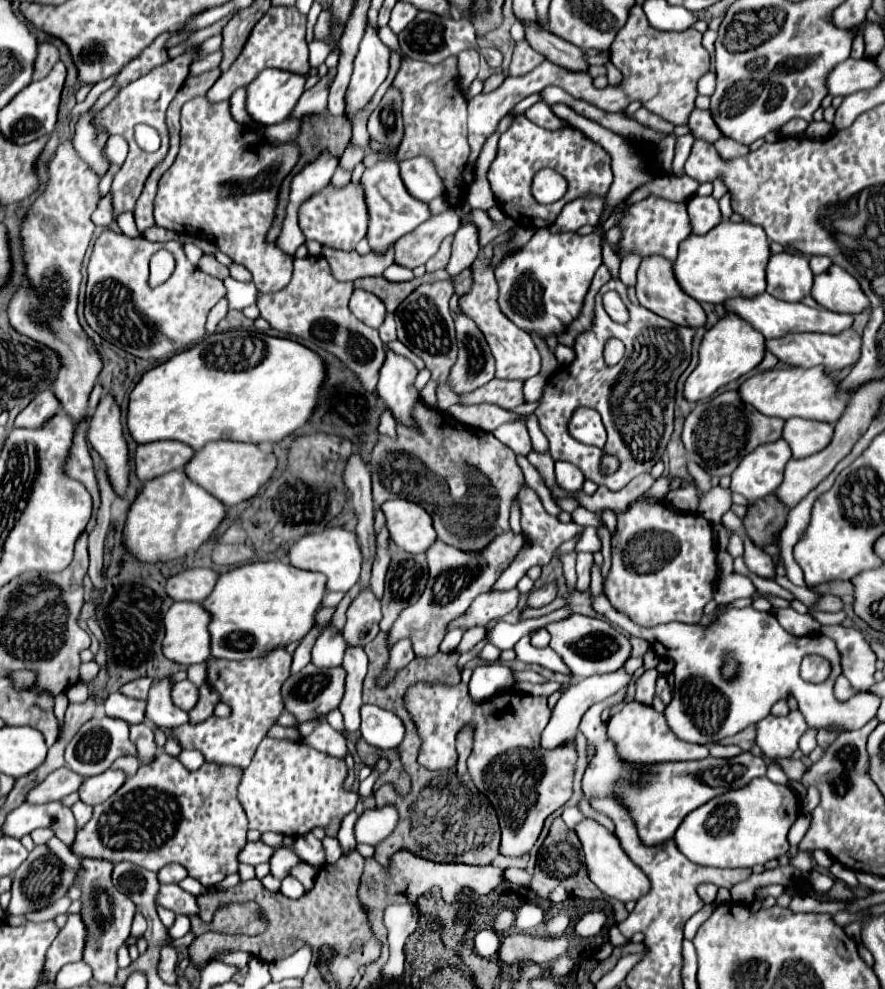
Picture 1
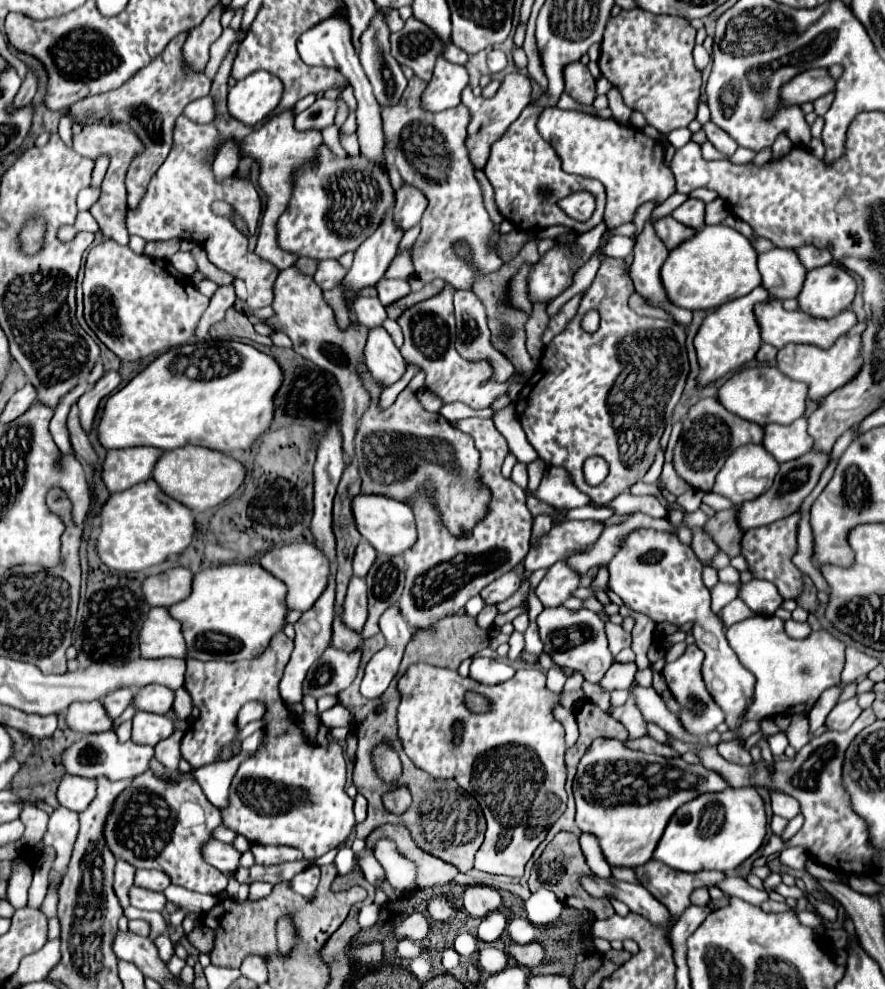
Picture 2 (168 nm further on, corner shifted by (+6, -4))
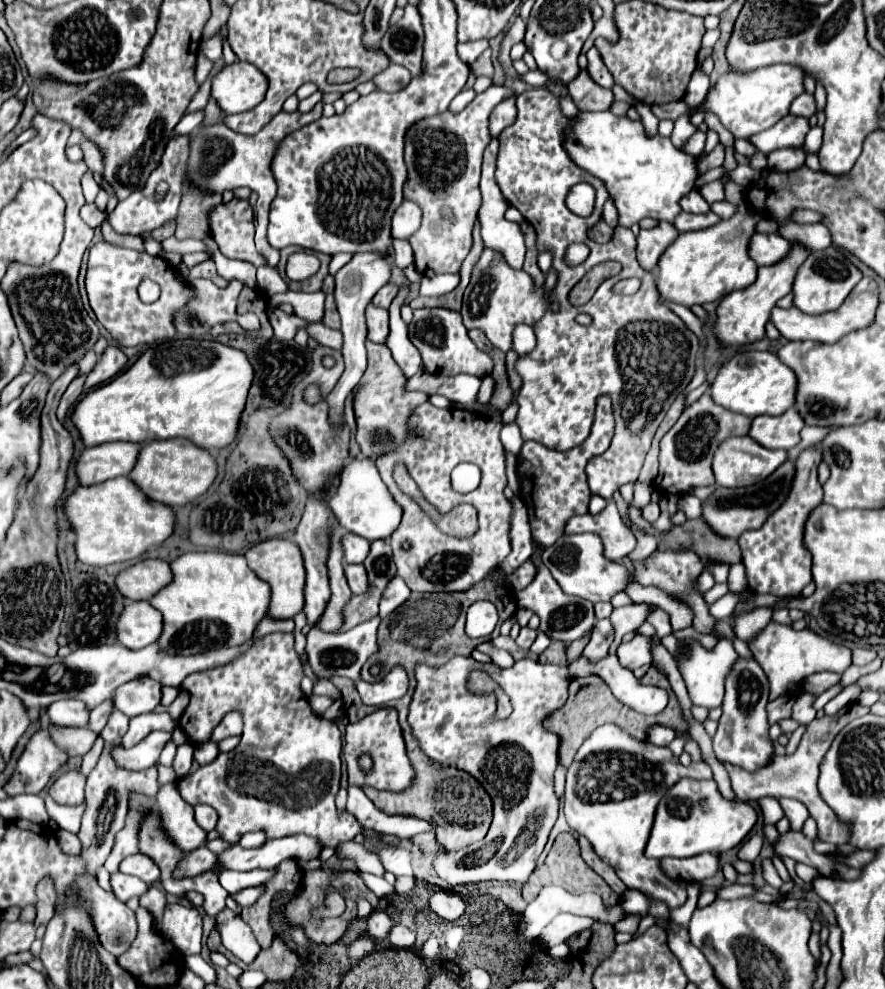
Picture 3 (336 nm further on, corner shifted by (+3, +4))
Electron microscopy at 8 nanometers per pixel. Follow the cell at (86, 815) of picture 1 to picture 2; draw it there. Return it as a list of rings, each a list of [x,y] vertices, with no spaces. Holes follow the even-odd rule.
[[[57,807],[51,813],[47,833],[43,837],[45,845],[53,845],[57,849],[57,861],[53,863],[49,883],[57,879],[57,875],[63,875],[73,851],[73,843],[79,831],[79,815],[67,807]]]

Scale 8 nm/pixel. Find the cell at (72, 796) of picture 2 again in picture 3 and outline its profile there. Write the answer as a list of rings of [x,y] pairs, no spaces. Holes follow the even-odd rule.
[[[68,771],[52,783],[48,795],[60,805],[80,805],[84,803],[84,783],[86,777],[80,771]]]

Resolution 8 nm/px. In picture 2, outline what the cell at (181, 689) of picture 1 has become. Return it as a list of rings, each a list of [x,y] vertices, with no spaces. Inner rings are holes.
[[[147,685],[137,689],[135,693],[135,705],[141,711],[151,711],[151,713],[169,713],[173,709],[173,699],[175,693],[167,689],[165,685]]]

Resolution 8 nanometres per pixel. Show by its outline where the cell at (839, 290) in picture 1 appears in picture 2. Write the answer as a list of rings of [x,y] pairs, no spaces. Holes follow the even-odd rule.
[[[829,263],[807,273],[803,293],[797,297],[797,301],[799,309],[805,313],[831,319],[853,303],[855,291],[855,279],[843,267]]]

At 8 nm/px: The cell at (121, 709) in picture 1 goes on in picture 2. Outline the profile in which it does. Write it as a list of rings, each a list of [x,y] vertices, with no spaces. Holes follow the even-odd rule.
[[[87,701],[87,703],[71,703],[67,711],[67,725],[81,733],[99,733],[99,731],[113,731],[115,723],[109,713],[103,709],[101,701]]]

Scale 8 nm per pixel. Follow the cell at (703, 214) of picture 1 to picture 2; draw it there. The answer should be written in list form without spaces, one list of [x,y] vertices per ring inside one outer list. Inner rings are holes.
[[[687,199],[683,205],[679,205],[673,213],[671,213],[677,221],[681,221],[683,225],[691,227],[691,229],[701,229],[705,225],[705,203],[699,199]]]

